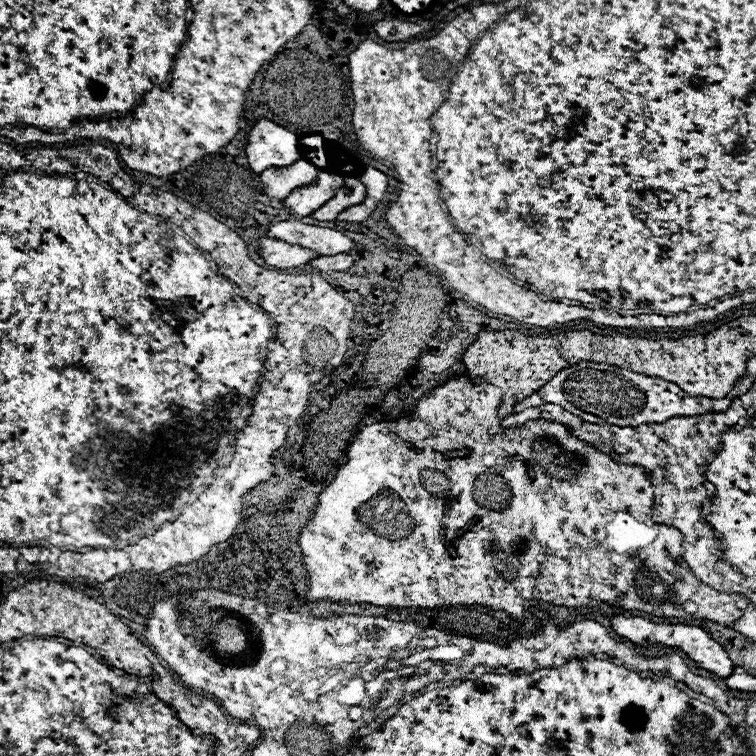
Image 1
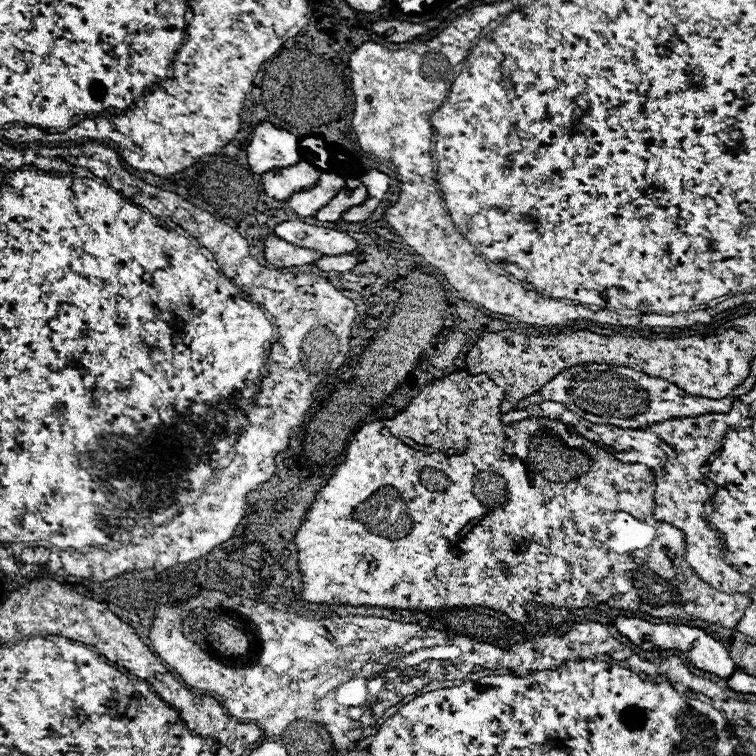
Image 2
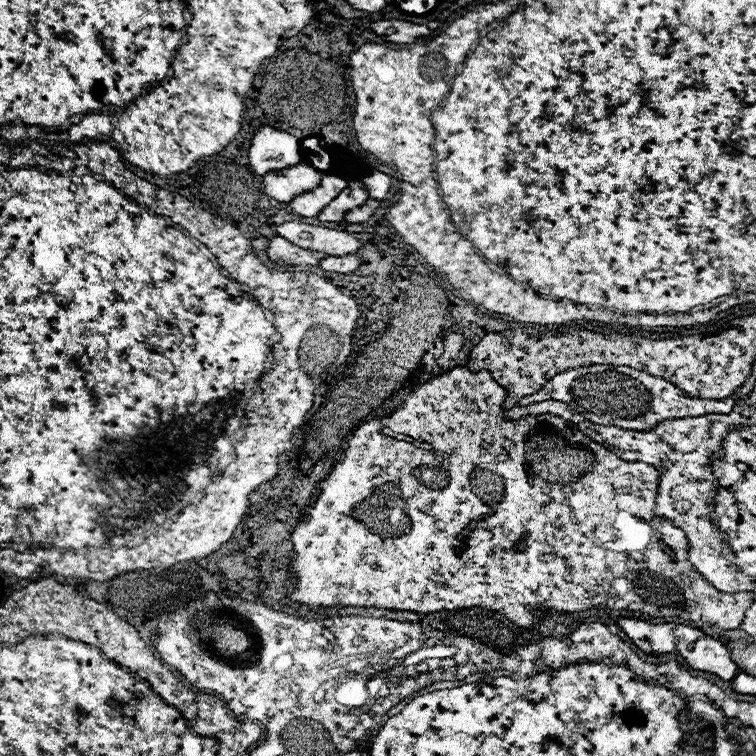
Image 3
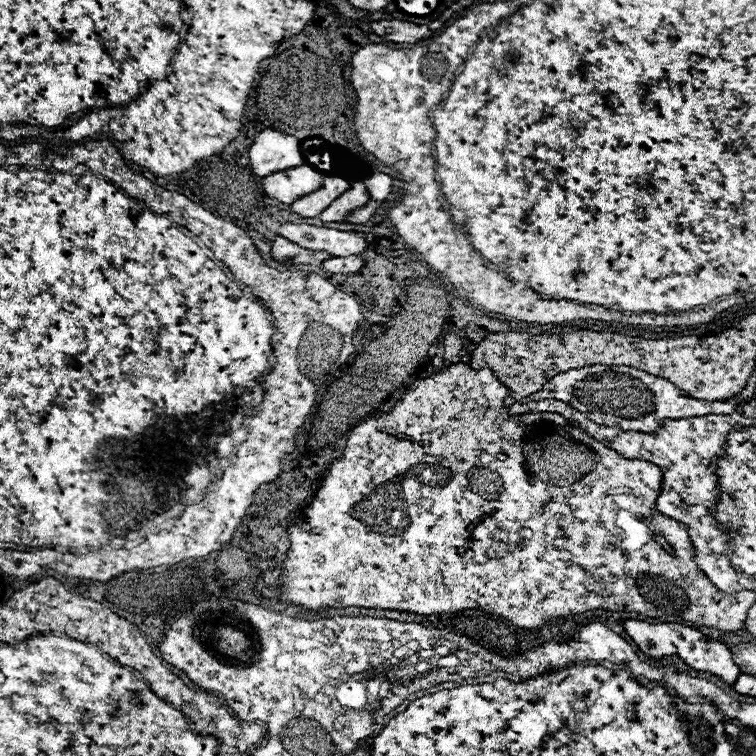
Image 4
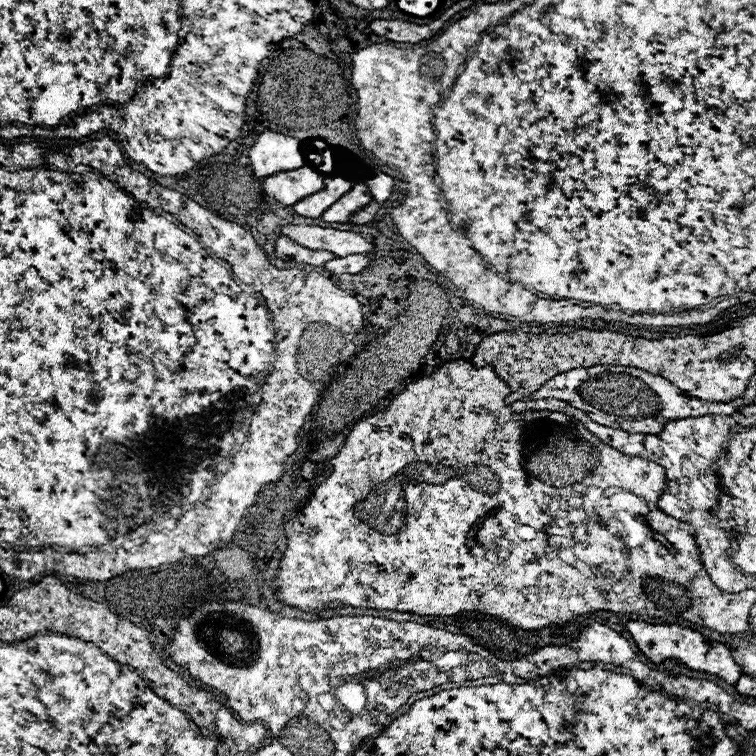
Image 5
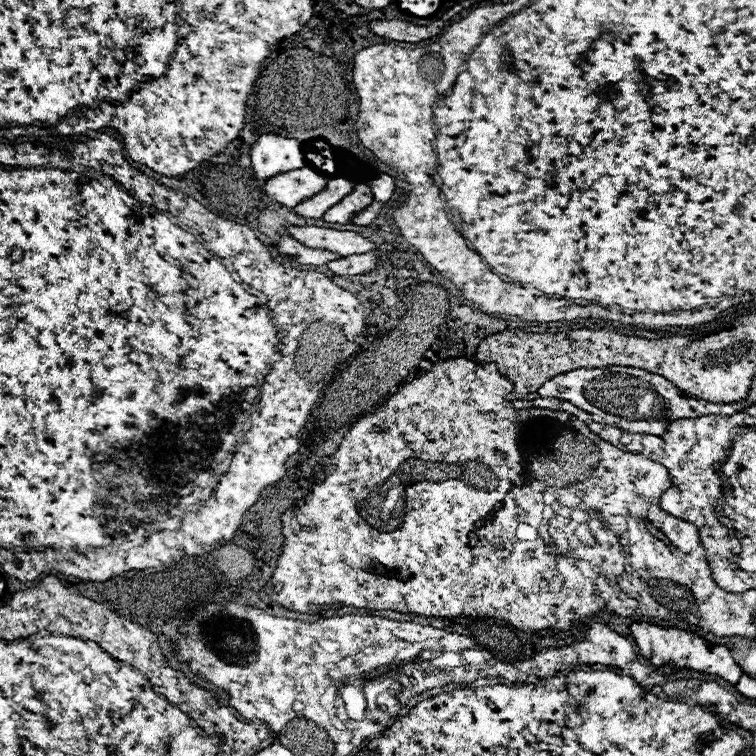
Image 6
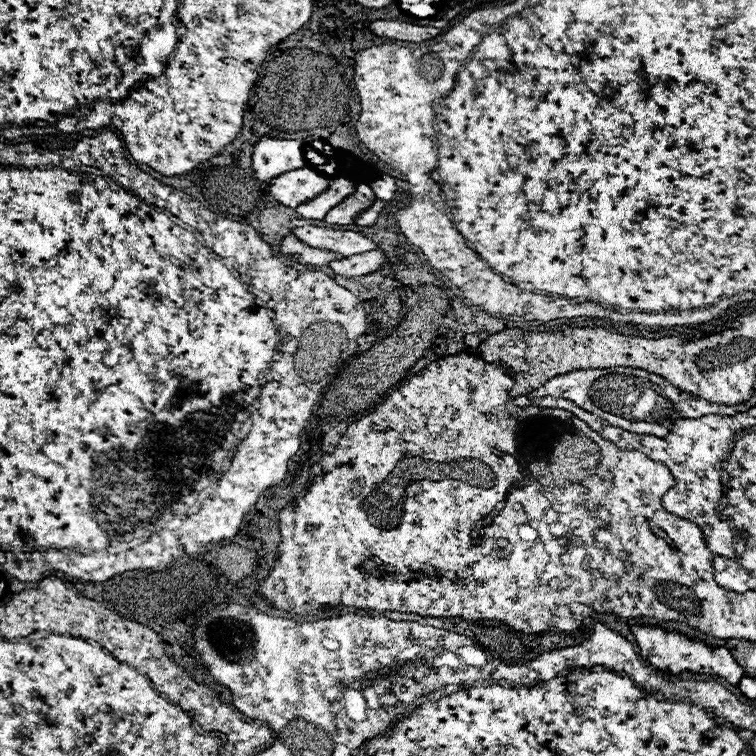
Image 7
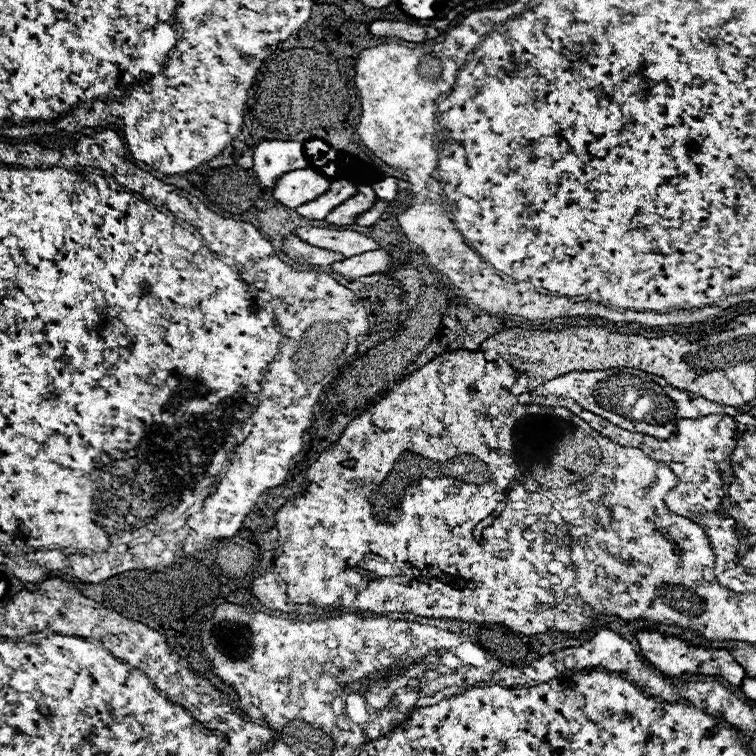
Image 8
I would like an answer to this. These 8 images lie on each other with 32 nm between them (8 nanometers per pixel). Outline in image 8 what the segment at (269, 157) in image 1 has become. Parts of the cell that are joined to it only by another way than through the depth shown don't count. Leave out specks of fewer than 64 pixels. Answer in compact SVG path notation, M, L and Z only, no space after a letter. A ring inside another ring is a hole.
M262 140L254 148L254 172L266 188L272 188L278 176L302 168L308 168L308 160L300 142Z

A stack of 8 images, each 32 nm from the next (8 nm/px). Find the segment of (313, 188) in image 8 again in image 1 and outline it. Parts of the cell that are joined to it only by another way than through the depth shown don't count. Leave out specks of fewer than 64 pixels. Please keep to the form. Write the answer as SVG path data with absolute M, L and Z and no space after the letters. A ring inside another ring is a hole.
M298 160L290 166L278 166L278 168L266 168L260 172L260 182L264 186L266 196L284 200L294 188L300 188L302 184L310 184L318 178L318 168L306 160Z

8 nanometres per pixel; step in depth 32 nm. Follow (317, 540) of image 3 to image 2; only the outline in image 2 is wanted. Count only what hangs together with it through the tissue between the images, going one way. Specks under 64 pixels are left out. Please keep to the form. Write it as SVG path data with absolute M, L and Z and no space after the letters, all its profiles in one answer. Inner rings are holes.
M466 370L464 372L454 372L442 380L436 380L432 386L426 386L410 404L404 412L396 414L392 420L376 420L372 424L364 424L354 436L352 440L348 442L348 450L346 450L346 460L336 468L336 472L332 474L332 478L328 480L328 484L318 492L316 496L316 502L312 506L312 510L308 512L308 518L306 522L300 526L298 534L296 534L296 546L298 546L298 554L300 554L300 570L302 570L302 580L304 580L304 588L302 588L302 598L310 604L320 604L320 602L326 602L326 604L350 604L350 606L358 606L358 604L370 604L370 606L380 606L380 608L402 608L402 610L440 610L440 608L454 608L454 606L484 606L484 608L492 608L492 610L500 610L504 614L508 614L512 620L520 622L520 624L526 624L528 618L526 618L526 612L524 612L524 606L528 602L538 602L538 604L552 604L556 608L568 608L568 610L578 610L578 608L586 608L590 602L598 600L612 606L612 608L622 608L622 610L640 610L640 612L646 612L654 618L686 618L686 620L706 620L706 622L714 622L714 624L720 624L724 628L734 628L738 624L738 620L744 616L744 610L750 606L750 596L746 594L726 594L726 592L718 592L714 590L710 584L706 584L704 580L700 580L694 570L690 568L690 564L686 562L684 558L684 534L682 530L666 524L666 522L658 522L652 520L652 510L654 510L654 472L642 464L624 464L620 460L616 460L612 454L604 452L602 448L598 448L596 444L590 444L588 440L584 440L582 436L570 432L570 428L558 420L546 420L546 418L528 418L524 422L518 422L518 424L510 424L510 426L504 426L502 420L500 420L500 402L504 400L504 394L502 394L502 388L498 388L496 384L492 384L488 380L488 376L470 376ZM474 518L478 518L478 524L473 528L466 528ZM646 524L654 526L656 530L656 538L648 544L644 544L644 548L638 546L638 542L644 542L642 538L638 540L636 536L636 530L640 528L646 528Z

